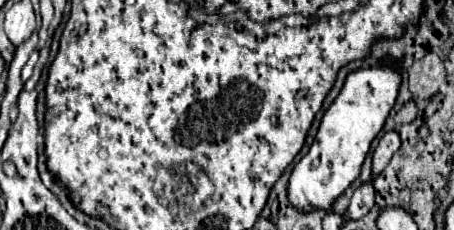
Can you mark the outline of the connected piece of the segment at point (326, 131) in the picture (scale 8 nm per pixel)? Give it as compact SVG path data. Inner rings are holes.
M390 67L358 69L346 77L338 99L324 113L310 151L296 163L290 175L288 201L296 211L310 213L314 209L330 209L332 203L350 187L362 169L370 143L384 127L384 121L398 95L398 87L400 73Z

